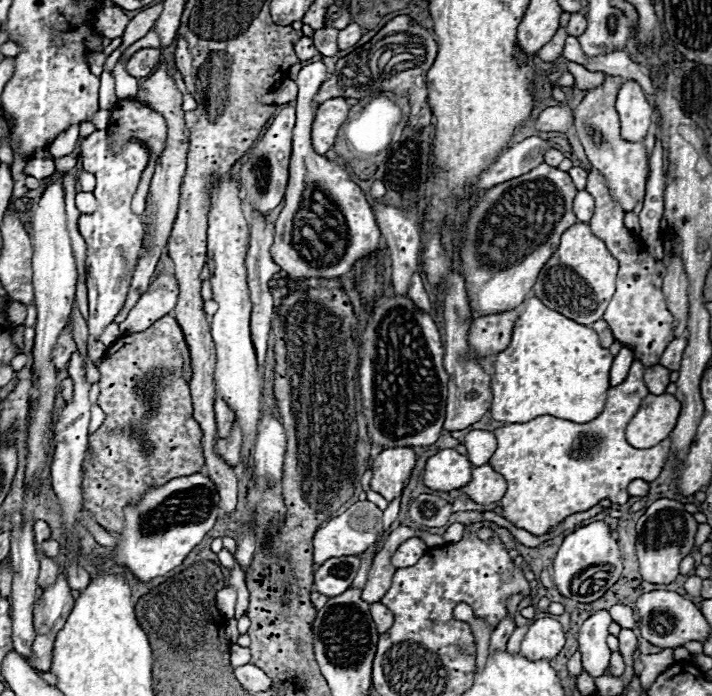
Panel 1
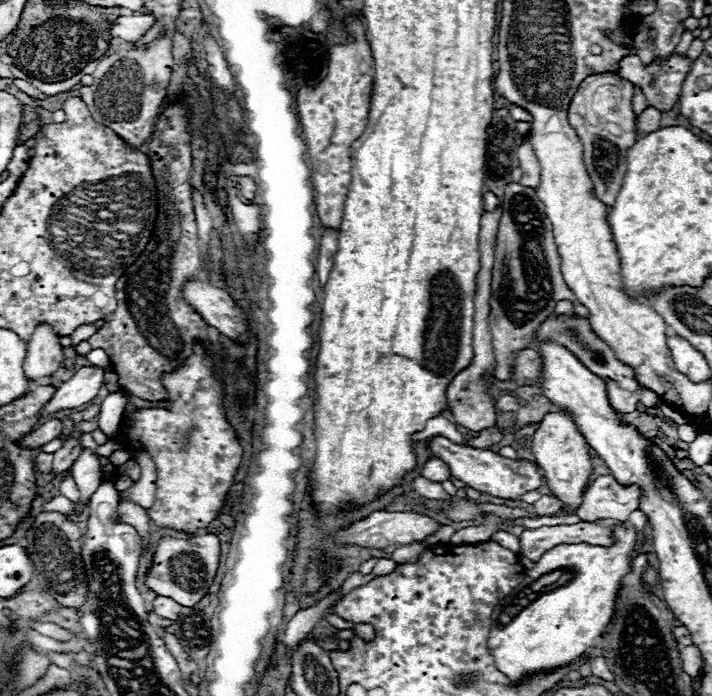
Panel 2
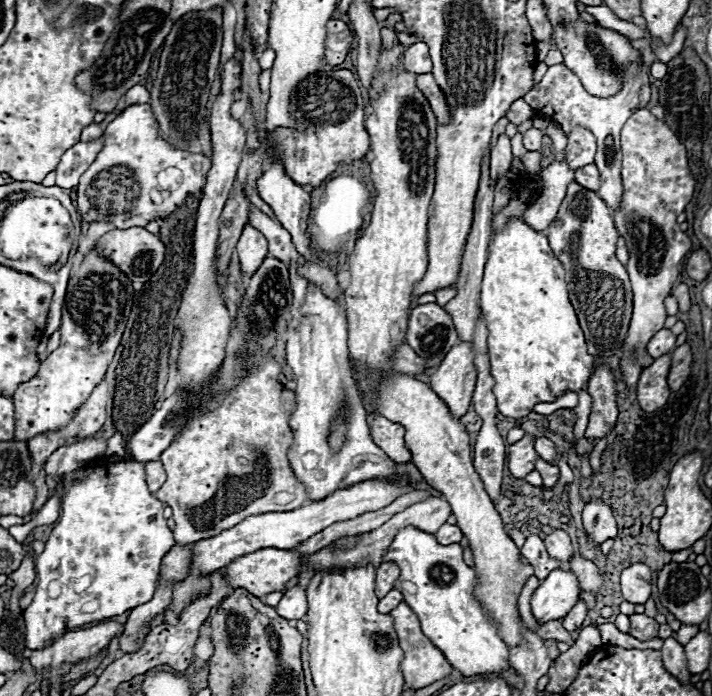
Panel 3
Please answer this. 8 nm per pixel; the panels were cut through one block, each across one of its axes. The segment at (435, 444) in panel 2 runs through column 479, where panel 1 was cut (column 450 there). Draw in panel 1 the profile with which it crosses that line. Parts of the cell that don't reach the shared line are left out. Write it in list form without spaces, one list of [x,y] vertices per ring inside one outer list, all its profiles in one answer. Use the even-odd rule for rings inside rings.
[[[444,448],[428,458],[424,468],[424,484],[432,490],[458,490],[470,482],[470,462],[452,448]]]

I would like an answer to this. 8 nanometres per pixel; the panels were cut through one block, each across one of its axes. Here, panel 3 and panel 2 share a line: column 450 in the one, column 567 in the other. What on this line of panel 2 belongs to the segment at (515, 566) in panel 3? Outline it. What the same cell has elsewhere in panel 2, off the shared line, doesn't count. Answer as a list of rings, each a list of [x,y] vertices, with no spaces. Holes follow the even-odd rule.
[[[548,412],[534,434],[532,454],[536,458],[536,464],[542,468],[544,482],[550,488],[552,496],[556,496],[562,502],[562,506],[576,510],[582,504],[582,494],[588,484],[592,464],[590,464],[586,438],[572,422],[572,418],[564,412]]]

